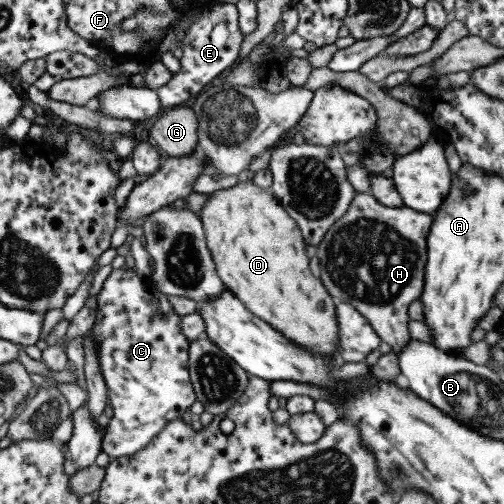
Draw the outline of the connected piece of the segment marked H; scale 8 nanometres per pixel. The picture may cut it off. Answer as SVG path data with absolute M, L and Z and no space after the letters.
M371 192L354 195L348 211L326 231L317 246L320 280L334 300L352 305L373 326L374 332L387 342L395 353L410 341L408 306L418 301L424 290L424 271L427 263L427 236L433 215L412 210L407 206L389 207L378 202Z

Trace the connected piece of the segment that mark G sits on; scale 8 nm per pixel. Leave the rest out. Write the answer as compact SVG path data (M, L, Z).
M189 105L166 110L149 133L150 141L170 157L182 158L197 152L198 118Z

